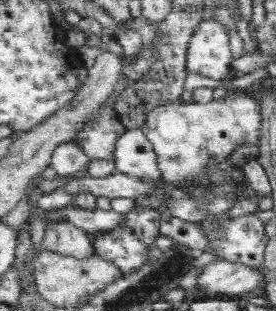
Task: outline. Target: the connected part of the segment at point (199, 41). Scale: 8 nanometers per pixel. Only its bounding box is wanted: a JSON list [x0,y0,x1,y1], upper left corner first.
[186,17,231,80]

